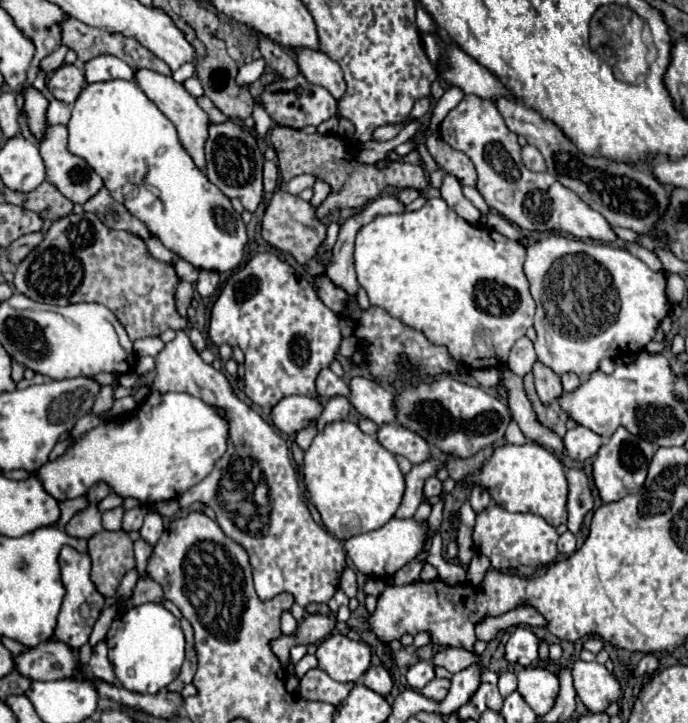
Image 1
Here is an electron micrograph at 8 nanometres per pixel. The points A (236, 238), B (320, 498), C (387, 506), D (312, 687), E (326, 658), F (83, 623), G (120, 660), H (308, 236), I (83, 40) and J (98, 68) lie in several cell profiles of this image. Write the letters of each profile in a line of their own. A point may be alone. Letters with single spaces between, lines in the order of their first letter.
A
B C
D
E
F
G
H
I
J

